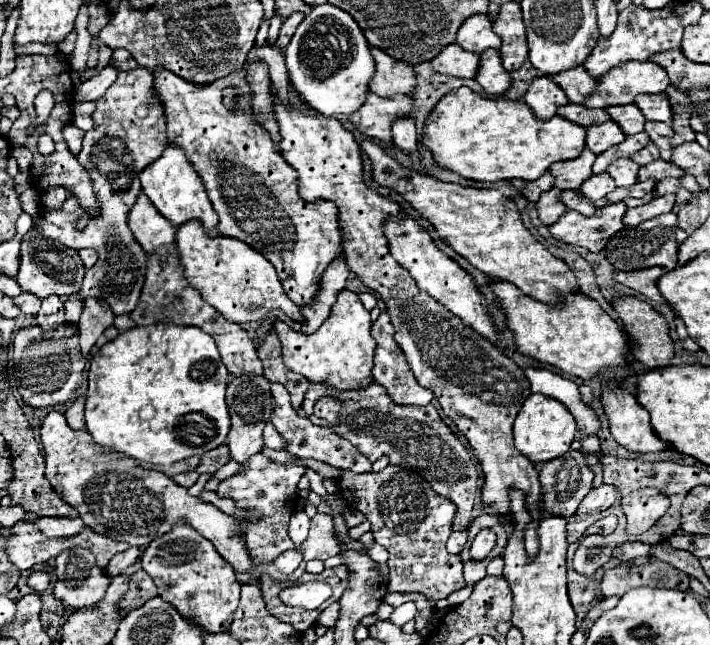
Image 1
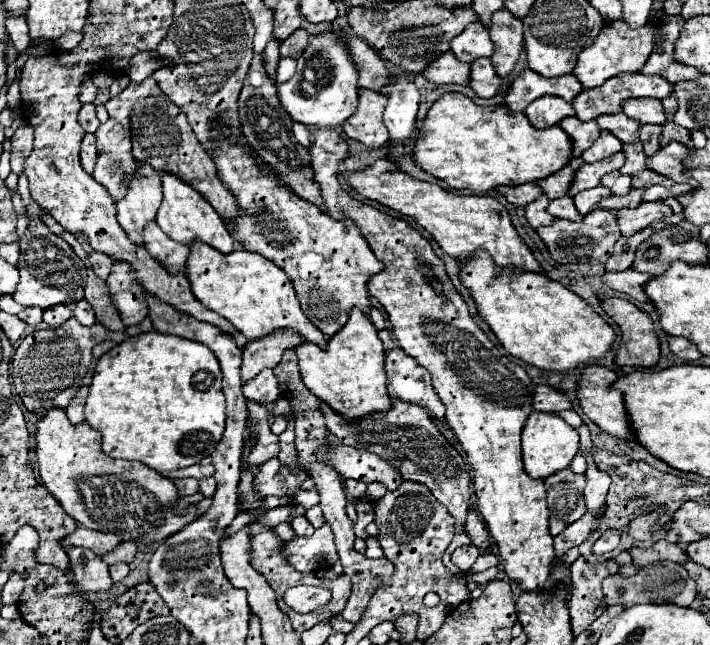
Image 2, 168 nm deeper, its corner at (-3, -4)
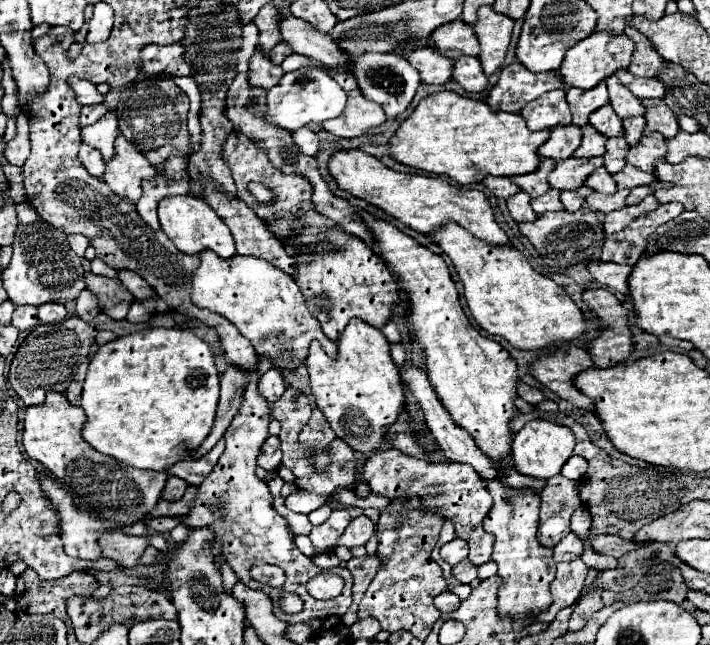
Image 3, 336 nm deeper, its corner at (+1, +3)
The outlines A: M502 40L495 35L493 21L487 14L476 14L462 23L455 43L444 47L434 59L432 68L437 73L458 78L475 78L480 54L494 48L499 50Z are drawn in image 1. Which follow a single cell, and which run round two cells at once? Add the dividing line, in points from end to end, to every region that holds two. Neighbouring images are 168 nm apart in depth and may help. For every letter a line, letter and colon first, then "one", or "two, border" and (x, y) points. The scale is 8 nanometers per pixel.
A: two, border (455, 42), (467, 50), (479, 54)

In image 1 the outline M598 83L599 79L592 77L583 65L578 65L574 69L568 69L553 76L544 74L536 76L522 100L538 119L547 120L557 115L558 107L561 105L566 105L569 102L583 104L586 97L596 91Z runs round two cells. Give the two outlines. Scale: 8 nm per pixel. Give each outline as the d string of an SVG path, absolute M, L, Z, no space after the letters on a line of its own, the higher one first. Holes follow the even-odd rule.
M583 65L553 75L553 79L565 91L569 102L583 104L586 97L598 88L599 79L592 77Z
M544 74L536 76L522 100L524 101L524 104L534 112L534 115L536 115L538 119L545 120L557 115L558 107L569 103L568 96L565 91L563 91L560 86L556 84L553 76Z

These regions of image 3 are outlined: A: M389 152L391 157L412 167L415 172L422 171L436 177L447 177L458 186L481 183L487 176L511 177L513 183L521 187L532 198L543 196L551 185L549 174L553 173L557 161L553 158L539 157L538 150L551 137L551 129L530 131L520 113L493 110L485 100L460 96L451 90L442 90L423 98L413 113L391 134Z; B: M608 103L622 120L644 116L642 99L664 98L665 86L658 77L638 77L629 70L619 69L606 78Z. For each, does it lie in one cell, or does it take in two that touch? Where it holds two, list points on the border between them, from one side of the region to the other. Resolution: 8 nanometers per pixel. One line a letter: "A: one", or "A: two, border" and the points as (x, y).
A: two, border (542, 158), (538, 166), (532, 171), (516, 174), (511, 177)
B: two, border (615, 75), (620, 82), (641, 99)

